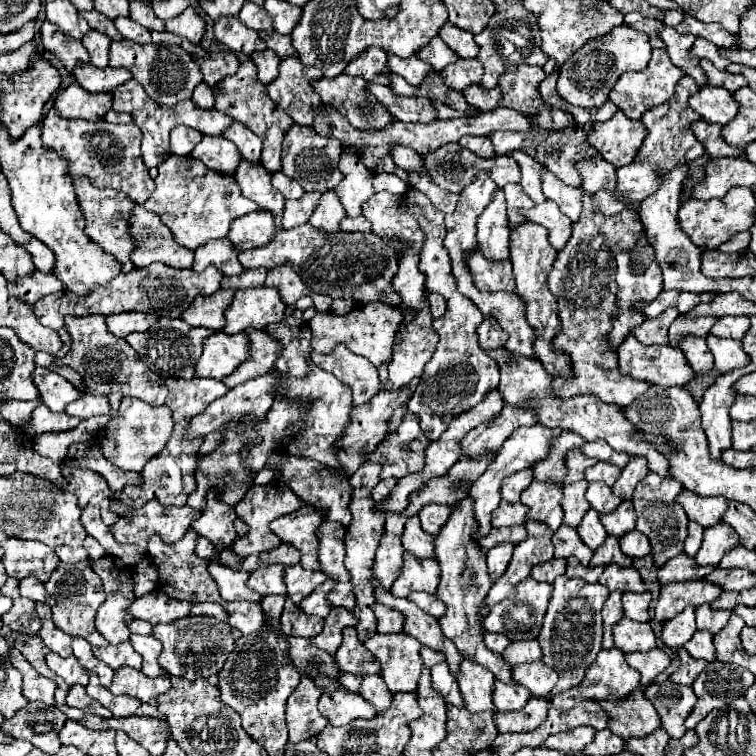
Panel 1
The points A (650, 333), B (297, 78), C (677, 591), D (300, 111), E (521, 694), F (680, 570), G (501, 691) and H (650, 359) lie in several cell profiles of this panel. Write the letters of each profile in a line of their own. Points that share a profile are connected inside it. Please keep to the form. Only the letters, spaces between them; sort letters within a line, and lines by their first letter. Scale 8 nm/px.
A
B D
C
E G
F
H

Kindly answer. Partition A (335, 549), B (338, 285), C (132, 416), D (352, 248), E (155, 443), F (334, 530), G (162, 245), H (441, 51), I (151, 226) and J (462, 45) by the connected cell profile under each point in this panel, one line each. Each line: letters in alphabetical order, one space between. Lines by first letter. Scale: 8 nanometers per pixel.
A F
B D
C E
G I
H
J

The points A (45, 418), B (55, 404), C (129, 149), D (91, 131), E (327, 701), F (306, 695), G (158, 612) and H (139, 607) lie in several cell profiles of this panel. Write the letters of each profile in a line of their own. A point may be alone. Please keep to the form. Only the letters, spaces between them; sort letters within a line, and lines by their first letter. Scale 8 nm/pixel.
A
B
C D
E
F
G H

